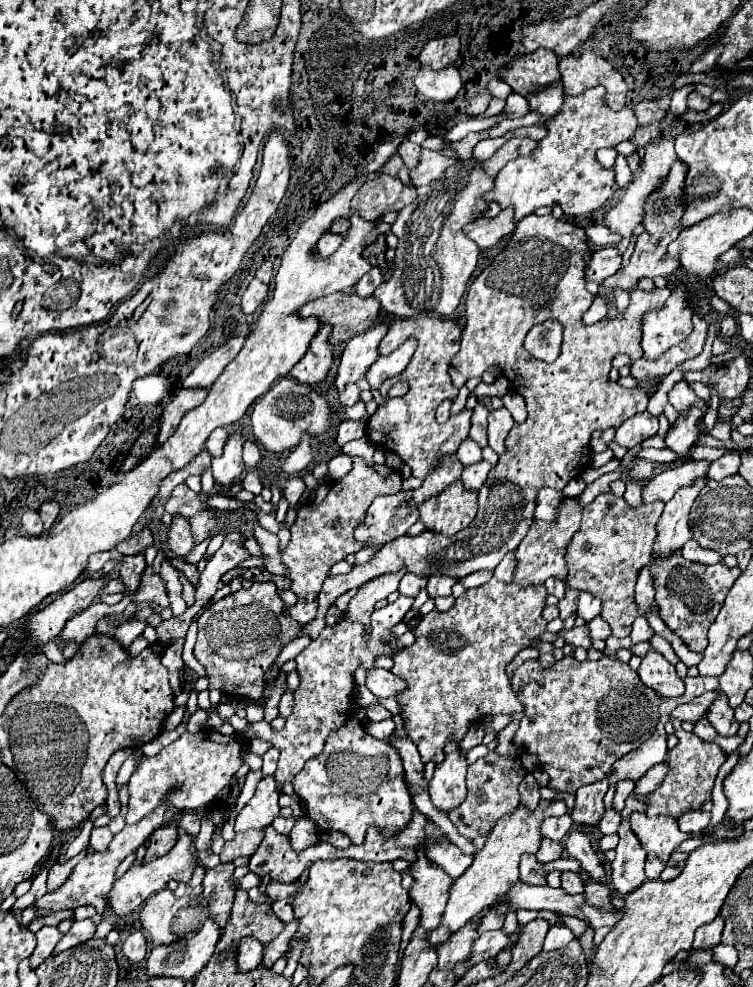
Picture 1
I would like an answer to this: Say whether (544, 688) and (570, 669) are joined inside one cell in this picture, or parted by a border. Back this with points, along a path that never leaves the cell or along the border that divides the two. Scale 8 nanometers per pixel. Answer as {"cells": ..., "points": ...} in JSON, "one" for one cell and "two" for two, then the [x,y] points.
{"cells":"one","points":[[552,687]]}

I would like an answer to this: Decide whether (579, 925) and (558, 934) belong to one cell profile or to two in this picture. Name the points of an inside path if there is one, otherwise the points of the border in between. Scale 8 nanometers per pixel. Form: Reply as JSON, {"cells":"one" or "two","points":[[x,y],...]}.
{"cells":"two","points":[[561,923],[572,930],[572,933],[574,933],[576,939]]}

